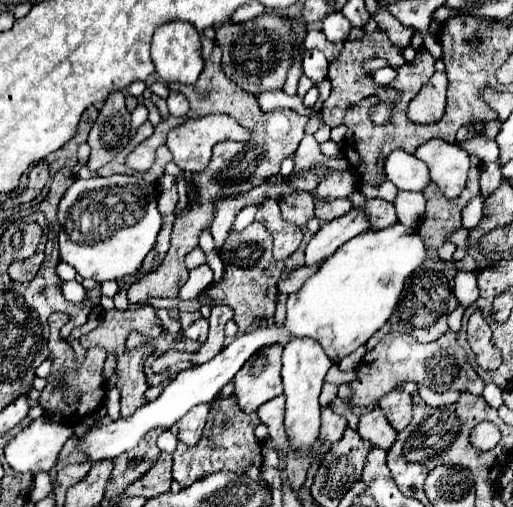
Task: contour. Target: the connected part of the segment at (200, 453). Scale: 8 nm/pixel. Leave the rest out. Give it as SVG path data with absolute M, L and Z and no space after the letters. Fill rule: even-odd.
M234 396L216 400L212 404L208 426L202 434L202 440L198 446L188 448L182 442L178 442L178 448L174 452L174 464L172 464L172 478L182 486L190 486L200 476L206 476L210 472L218 470L232 470L236 474L248 474L252 480L260 480L260 466L262 466L262 448L258 438L254 436L256 426L260 424L256 414L246 414L238 408ZM226 420L226 424L224 424Z

